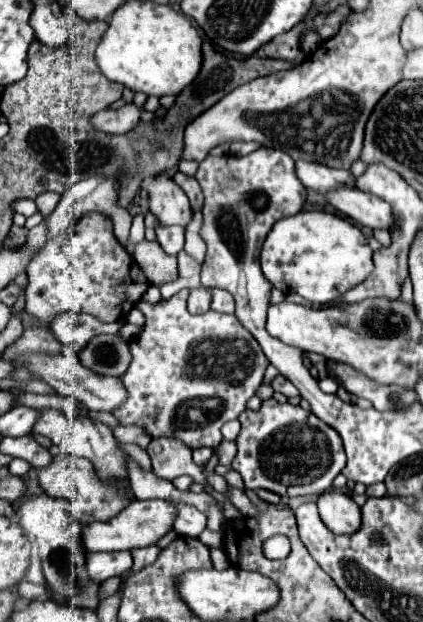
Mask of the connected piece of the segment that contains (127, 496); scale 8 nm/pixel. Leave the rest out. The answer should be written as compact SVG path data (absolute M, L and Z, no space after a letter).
M59 453L57 457L53 457L51 465L39 471L39 483L45 489L45 493L59 497L59 499L67 499L73 507L73 517L77 517L77 521L81 525L93 523L97 519L111 519L121 509L125 509L129 503L135 501L133 493L127 485L121 485L121 483L105 485L105 483L101 483L95 477L93 463L89 459L73 457L73 455L65 455L65 453Z

